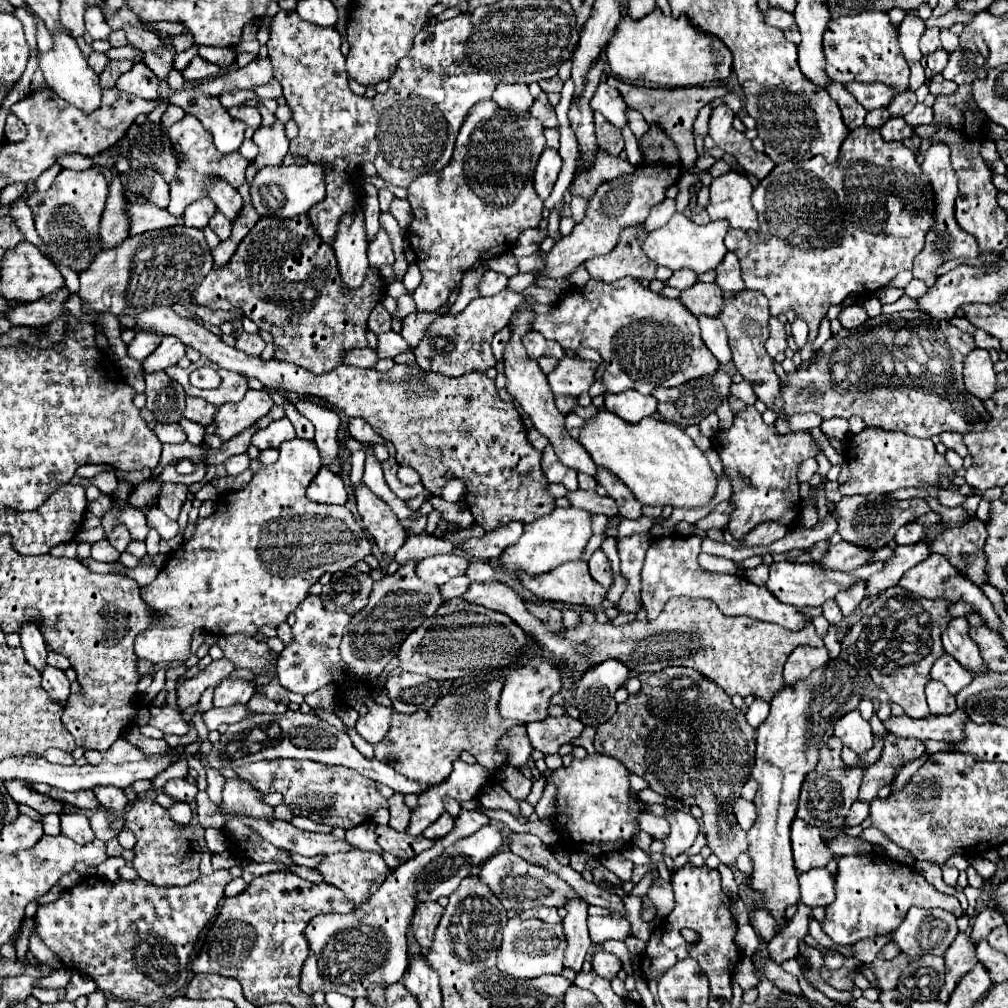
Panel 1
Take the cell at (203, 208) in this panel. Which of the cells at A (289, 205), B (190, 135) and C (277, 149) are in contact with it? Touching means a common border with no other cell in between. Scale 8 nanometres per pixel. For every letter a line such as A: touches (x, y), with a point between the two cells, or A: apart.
A: apart
B: touches (192, 203)
C: apart

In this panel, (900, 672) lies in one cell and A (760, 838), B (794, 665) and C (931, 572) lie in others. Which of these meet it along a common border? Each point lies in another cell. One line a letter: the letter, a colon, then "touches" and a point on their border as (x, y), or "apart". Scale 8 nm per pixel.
A: touches (870, 676)
B: apart
C: touches (924, 595)

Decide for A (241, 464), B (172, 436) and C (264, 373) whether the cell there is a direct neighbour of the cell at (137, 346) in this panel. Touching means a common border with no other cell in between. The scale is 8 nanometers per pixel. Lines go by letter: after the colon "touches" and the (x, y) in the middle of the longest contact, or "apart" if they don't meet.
A: apart
B: apart
C: touches (150, 331)

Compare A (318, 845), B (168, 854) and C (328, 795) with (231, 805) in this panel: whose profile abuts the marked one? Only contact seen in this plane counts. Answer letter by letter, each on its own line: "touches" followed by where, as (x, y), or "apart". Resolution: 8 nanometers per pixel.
A: touches (258, 818)
B: apart
C: touches (251, 785)

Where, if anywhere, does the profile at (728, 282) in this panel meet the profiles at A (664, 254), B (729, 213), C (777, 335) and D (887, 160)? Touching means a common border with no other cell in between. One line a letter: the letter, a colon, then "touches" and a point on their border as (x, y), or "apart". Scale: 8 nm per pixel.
A: touches (721, 260)
B: apart
C: apart
D: touches (739, 267)

